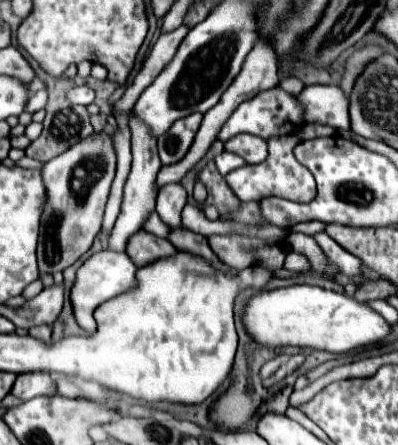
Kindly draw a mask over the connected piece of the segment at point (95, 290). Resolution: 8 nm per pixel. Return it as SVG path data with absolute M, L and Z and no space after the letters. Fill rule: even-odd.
M99 251L99 253L93 253L77 271L77 279L75 279L75 285L71 289L71 303L73 303L73 311L75 311L75 319L77 323L93 333L95 331L95 319L93 319L93 311L95 307L99 307L101 303L133 289L137 285L137 267L135 263L129 259L127 253L111 253L111 251Z

